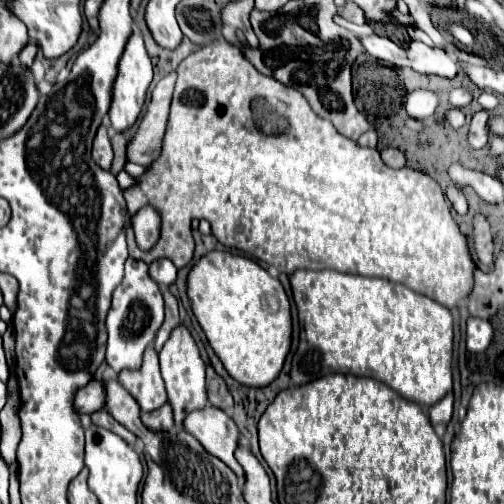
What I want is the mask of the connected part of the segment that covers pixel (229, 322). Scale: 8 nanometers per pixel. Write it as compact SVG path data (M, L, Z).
M209 252L189 272L187 294L211 348L239 384L265 388L281 374L291 350L293 320L287 292L277 278L251 258Z

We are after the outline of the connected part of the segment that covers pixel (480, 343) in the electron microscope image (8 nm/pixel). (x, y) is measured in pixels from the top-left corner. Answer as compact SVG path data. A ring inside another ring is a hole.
M481 318L467 320L467 350L473 354L485 352L493 342L493 326Z

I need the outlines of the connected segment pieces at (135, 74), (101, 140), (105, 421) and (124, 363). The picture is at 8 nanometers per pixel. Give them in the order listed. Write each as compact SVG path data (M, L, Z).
M133 34L129 38L129 44L125 46L123 56L121 56L119 74L117 74L117 80L113 86L113 108L109 110L109 118L111 118L111 126L115 132L129 130L141 118L151 80L153 80L153 66L147 56L147 50L143 46L143 38L141 38L141 34Z
M101 126L101 128L97 130L95 142L93 142L93 160L95 160L95 164L99 164L99 166L105 168L105 170L111 168L111 162L113 162L113 150L111 150L107 126Z
M101 408L99 412L95 412L95 414L91 414L91 420L93 420L93 424L97 424L97 426L101 426L101 428L107 428L107 430L111 430L111 432L115 432L117 436L121 436L127 444L135 444L135 434L129 432L125 426L121 426L105 408Z
M127 258L125 262L125 278L113 292L113 304L107 316L107 364L121 372L123 368L139 368L143 350L155 340L157 328L163 322L163 296L157 282L149 276L149 264L141 260Z

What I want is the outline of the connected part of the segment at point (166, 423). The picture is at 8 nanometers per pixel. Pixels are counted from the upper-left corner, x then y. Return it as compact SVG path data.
M165 404L153 412L147 412L143 414L143 422L145 426L153 428L153 430L171 430L173 428L173 410L171 410L171 404Z

